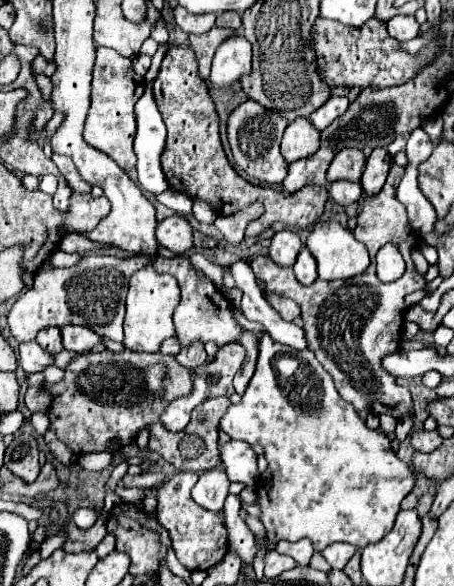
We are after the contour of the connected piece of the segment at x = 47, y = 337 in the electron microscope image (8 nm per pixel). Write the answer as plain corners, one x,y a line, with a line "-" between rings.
58,327
42,329
42,331
36,335
36,343
38,343
44,351
48,351
48,353
52,353
52,355
56,355
56,353
60,353
60,351
64,349

